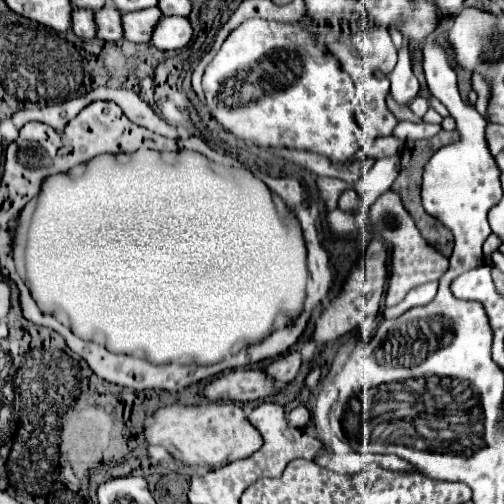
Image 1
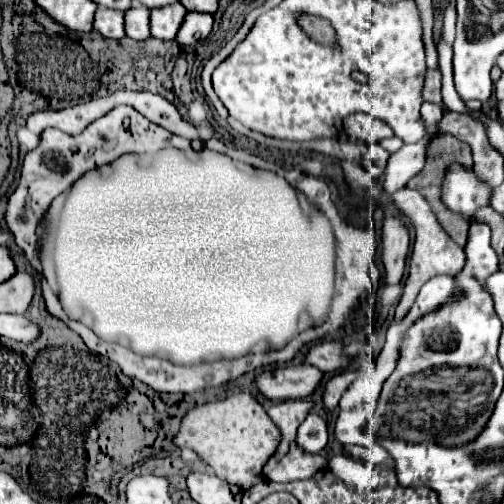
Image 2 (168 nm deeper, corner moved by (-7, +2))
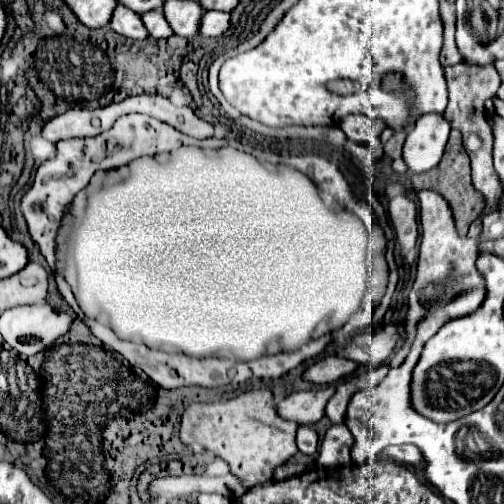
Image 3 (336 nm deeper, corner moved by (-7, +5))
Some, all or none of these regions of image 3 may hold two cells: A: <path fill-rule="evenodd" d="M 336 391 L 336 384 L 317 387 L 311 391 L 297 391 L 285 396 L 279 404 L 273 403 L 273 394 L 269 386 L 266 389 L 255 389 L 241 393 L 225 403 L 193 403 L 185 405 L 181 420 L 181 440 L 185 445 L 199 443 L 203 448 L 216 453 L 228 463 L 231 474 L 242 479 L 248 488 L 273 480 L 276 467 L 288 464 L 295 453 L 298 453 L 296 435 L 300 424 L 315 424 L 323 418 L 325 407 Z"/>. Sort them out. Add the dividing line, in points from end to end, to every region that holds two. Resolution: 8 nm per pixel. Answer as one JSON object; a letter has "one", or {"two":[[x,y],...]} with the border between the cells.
{"A":{"two":[[276,404],[276,411],[283,418],[300,423]]}}

